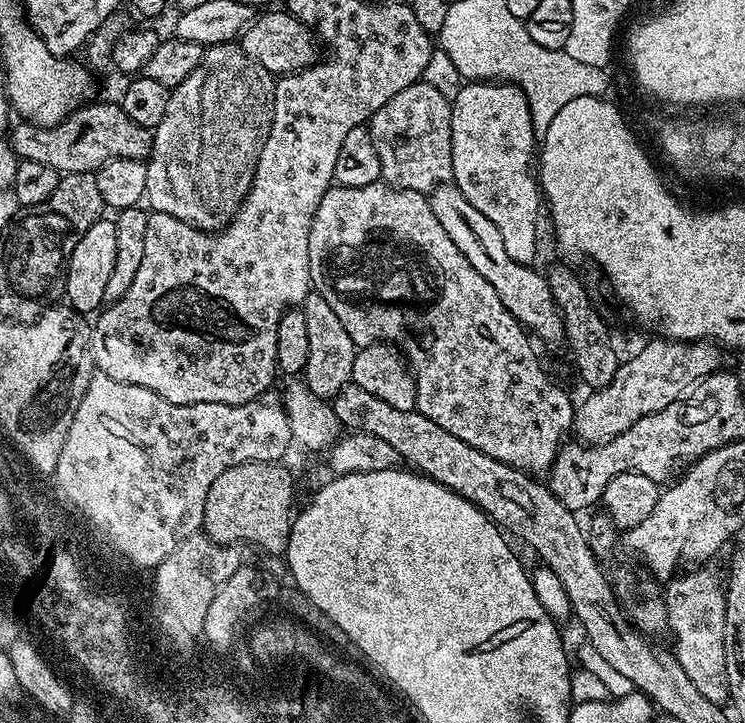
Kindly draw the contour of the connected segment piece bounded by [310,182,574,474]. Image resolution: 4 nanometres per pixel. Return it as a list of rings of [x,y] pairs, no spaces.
[[[383,182],[353,188],[339,186],[328,188],[326,194],[322,194],[322,200],[310,226],[310,278],[313,289],[322,298],[326,298],[326,302],[330,302],[330,310],[338,314],[342,327],[345,328],[346,334],[350,334],[357,349],[381,342],[394,344],[400,349],[416,381],[415,411],[430,418],[430,422],[438,422],[442,430],[450,430],[454,438],[462,438],[462,442],[490,454],[490,458],[498,458],[498,462],[506,462],[529,474],[544,474],[552,467],[556,455],[565,443],[564,435],[567,432],[571,433],[574,428],[574,400],[571,400],[544,373],[544,368],[540,365],[535,350],[532,349],[533,341],[524,325],[519,324],[512,317],[510,310],[506,310],[506,306],[502,306],[502,298],[498,298],[498,290],[494,290],[494,286],[490,286],[490,282],[486,282],[486,278],[482,278],[482,274],[478,274],[478,270],[474,270],[474,266],[466,262],[462,250],[454,246],[454,242],[446,235],[446,230],[442,230],[438,218],[434,218],[434,210],[425,193],[394,188]]]

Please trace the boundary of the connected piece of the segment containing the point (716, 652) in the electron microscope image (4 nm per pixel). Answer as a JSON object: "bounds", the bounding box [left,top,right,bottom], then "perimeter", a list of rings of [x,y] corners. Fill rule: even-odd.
{"bounds":[663,566,729,706],"perimeter":[[[696,566],[693,572],[669,579],[663,593],[664,609],[668,611],[667,627],[672,628],[672,640],[676,661],[686,670],[690,682],[694,682],[702,698],[721,706],[729,703],[726,682],[726,602],[722,580],[704,566]]]}

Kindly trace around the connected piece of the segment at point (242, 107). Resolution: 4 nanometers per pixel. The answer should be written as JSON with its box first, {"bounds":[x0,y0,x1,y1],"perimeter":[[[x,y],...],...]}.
{"bounds":[146,43,276,232],"perimeter":[[[239,43],[210,44],[200,65],[177,88],[170,91],[166,114],[152,132],[152,155],[146,163],[146,204],[152,212],[174,214],[182,222],[204,232],[219,232],[232,221],[254,182],[256,163],[270,134],[276,80],[271,72],[255,64]]]}

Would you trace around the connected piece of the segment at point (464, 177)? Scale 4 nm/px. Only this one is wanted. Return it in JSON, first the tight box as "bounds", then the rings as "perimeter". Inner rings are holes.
{"bounds":[451,80,542,265],"perimeter":[[[477,80],[461,83],[456,97],[451,97],[452,117],[452,180],[466,194],[470,206],[475,206],[481,214],[486,214],[494,226],[498,226],[498,234],[502,234],[502,246],[506,246],[506,254],[519,264],[535,265],[536,231],[540,228],[540,212],[542,216],[542,193],[537,177],[534,175],[534,153],[538,148],[538,133],[532,124],[532,115],[528,99],[515,84],[507,82],[489,82]]]}

